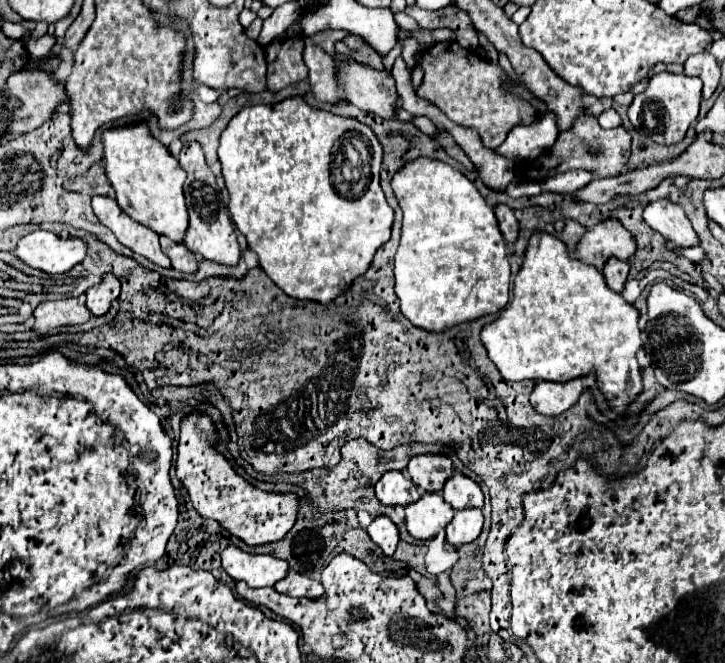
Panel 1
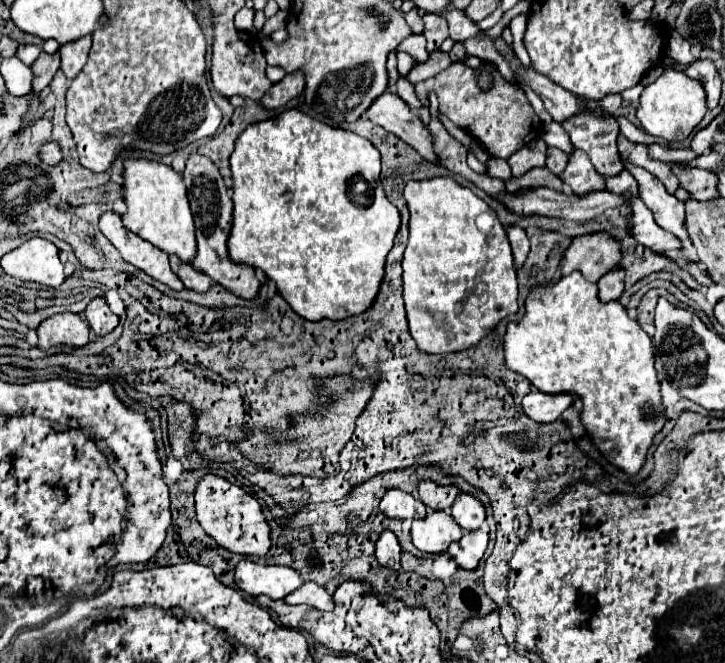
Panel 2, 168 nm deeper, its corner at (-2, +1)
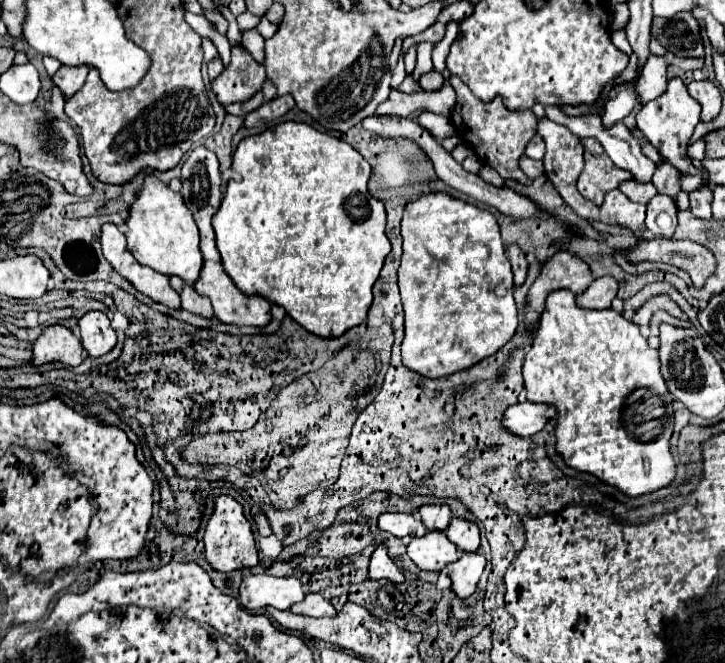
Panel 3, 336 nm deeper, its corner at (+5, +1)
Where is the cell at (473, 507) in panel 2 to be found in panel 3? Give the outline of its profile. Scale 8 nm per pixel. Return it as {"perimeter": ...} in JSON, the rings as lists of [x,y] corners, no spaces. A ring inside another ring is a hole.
{"perimeter":[[[453,517],[451,519],[451,525],[449,529],[445,531],[447,539],[451,543],[457,545],[459,551],[465,551],[465,553],[475,553],[479,549],[479,529],[475,523],[469,523],[465,519],[457,519]]]}

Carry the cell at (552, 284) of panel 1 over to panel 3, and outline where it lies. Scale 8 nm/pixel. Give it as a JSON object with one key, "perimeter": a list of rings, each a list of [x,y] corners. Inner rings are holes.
{"perimeter":[[[553,291],[547,297],[547,307],[541,315],[539,327],[535,331],[535,339],[533,339],[533,347],[525,357],[525,369],[523,369],[523,379],[525,379],[525,391],[527,391],[527,401],[531,403],[545,403],[545,405],[553,405],[559,413],[557,419],[557,427],[555,427],[555,437],[557,437],[557,453],[563,457],[565,465],[595,475],[599,481],[603,481],[605,485],[617,487],[619,491],[623,491],[629,497],[641,497],[645,493],[653,493],[659,491],[663,487],[669,487],[675,481],[677,475],[677,461],[671,455],[671,435],[673,435],[673,423],[671,419],[667,419],[667,405],[671,403],[671,395],[669,389],[665,385],[665,379],[661,377],[661,361],[657,355],[657,349],[651,349],[647,345],[647,339],[641,335],[639,327],[631,321],[627,321],[623,315],[619,315],[613,309],[603,309],[603,311],[589,311],[589,309],[579,309],[575,305],[575,295],[571,291]]]}

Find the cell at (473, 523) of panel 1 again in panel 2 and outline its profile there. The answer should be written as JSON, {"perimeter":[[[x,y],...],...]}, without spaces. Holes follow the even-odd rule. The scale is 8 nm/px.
{"perimeter":[[[466,531],[460,541],[450,543],[448,553],[456,559],[458,567],[462,569],[476,569],[478,561],[482,559],[488,545],[488,531]]]}

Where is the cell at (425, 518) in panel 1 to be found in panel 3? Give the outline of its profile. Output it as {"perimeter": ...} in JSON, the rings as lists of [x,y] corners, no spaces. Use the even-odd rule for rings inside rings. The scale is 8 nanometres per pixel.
{"perimeter":[[[431,531],[425,537],[413,537],[407,545],[407,555],[419,569],[435,573],[461,557],[457,547],[439,531]]]}

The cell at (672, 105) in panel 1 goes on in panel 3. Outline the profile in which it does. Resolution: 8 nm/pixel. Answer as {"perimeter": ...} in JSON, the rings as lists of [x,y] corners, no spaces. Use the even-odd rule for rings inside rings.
{"perimeter":[[[671,79],[667,91],[661,97],[657,97],[641,107],[641,111],[637,113],[637,129],[651,141],[651,145],[659,151],[659,155],[663,157],[665,163],[673,165],[684,175],[697,175],[702,178],[703,173],[695,169],[691,159],[687,157],[689,139],[693,135],[695,125],[699,123],[699,115],[701,115],[701,105],[695,99],[691,99],[685,83],[681,79]]]}

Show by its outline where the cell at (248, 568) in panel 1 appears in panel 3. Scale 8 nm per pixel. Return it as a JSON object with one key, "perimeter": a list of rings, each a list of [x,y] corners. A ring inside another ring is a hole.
{"perimeter":[[[247,575],[241,583],[241,605],[249,611],[265,607],[289,611],[291,605],[301,599],[305,599],[305,591],[295,577]]]}

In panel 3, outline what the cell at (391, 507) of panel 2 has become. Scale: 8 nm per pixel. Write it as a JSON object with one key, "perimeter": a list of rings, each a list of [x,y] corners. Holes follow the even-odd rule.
{"perimeter":[[[383,513],[379,517],[379,529],[387,531],[399,539],[403,539],[407,535],[413,537],[413,535],[427,533],[421,519],[417,519],[417,515],[411,515],[411,513]]]}

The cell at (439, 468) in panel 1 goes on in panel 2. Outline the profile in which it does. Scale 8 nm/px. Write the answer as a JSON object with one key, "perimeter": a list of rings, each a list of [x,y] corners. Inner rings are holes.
{"perimeter":[[[422,479],[418,483],[418,497],[430,509],[448,509],[456,495],[456,485],[438,485],[432,479]]]}

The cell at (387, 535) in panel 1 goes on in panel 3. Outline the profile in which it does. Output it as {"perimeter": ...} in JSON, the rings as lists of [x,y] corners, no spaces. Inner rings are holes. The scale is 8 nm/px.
{"perimeter":[[[379,545],[373,551],[371,565],[369,565],[369,579],[373,579],[373,581],[387,579],[391,583],[403,583],[405,581],[405,575],[401,573],[401,569],[389,559],[385,545]]]}

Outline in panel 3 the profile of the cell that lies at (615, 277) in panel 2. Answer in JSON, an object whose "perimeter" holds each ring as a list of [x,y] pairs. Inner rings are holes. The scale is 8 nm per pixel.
{"perimeter":[[[613,277],[595,279],[581,295],[577,295],[577,305],[581,309],[609,309],[617,295],[617,281]]]}

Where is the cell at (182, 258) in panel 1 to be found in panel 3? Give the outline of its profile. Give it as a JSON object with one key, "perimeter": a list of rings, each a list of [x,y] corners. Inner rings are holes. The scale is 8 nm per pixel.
{"perimeter":[[[171,277],[171,287],[179,293],[183,309],[187,309],[187,311],[191,311],[191,313],[195,313],[195,315],[201,315],[201,317],[205,317],[205,319],[211,319],[211,317],[213,317],[213,307],[211,307],[211,303],[209,303],[209,299],[197,295],[197,293],[193,291],[193,285],[185,283],[185,281],[179,279],[179,277]]]}

